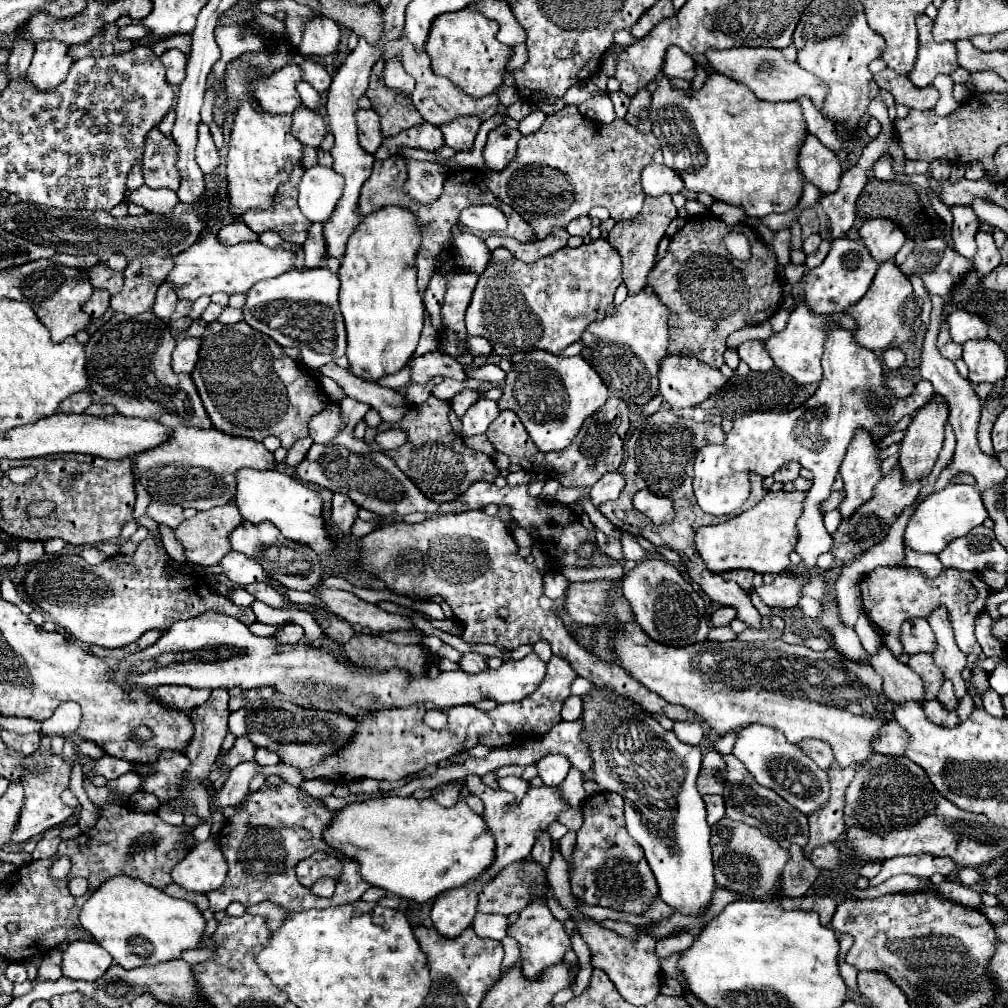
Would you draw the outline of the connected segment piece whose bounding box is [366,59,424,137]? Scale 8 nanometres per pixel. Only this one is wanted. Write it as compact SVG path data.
M378 59L372 69L370 85L366 91L368 99L372 101L372 109L380 115L382 133L386 137L392 137L398 135L400 131L406 131L408 127L424 123L424 117L416 111L416 107L412 107L410 95L384 87L382 71L384 71L384 59Z

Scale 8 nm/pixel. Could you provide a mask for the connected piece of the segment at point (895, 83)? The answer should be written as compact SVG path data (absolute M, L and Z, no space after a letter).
M884 69L884 71L876 73L874 81L878 83L878 87L890 91L898 105L906 105L910 109L928 111L928 109L934 109L934 105L938 101L936 87L928 85L924 89L918 89L912 85L912 81L906 75L900 75L892 69Z

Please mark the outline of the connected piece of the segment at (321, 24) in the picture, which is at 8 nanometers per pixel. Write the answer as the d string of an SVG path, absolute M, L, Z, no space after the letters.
M318 15L306 23L298 51L302 55L336 55L340 39L334 39L334 35L342 35L340 27L332 19Z

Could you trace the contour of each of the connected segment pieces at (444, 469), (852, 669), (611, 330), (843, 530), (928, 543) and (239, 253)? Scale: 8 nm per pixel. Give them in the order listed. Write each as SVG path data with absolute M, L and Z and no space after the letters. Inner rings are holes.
M430 397L422 405L412 405L404 419L398 423L400 429L406 433L406 443L394 451L384 451L388 457L396 461L398 469L408 479L412 479L412 483L416 483L416 487L428 499L438 503L458 499L458 495L462 495L472 483L494 481L500 475L500 469L494 465L494 459L464 447L462 437L450 425L448 411L448 401L436 397Z
M630 621L626 623L624 631L616 635L616 653L620 657L620 663L622 663L622 669L626 673L630 673L634 679L642 681L650 691L658 693L660 697L664 697L666 701L670 703L680 703L692 711L696 711L698 715L702 715L710 727L718 733L718 735L724 735L724 733L730 733L730 731L740 731L742 727L750 725L750 723L760 723L760 725L768 725L768 727L774 727L778 731L782 731L786 735L786 739L790 743L798 743L800 739L806 739L806 737L812 737L812 739L820 739L824 743L828 743L832 747L832 753L834 753L834 759L840 767L848 767L848 765L860 765L864 763L872 753L874 749L870 747L870 739L878 733L880 725L890 721L892 719L892 701L882 693L882 679L880 675L870 667L870 663L852 663L848 659L844 659L842 655L838 655L836 649L826 649L826 651L812 651L808 647L802 647L802 645L788 645L784 643L782 639L768 639L768 641L754 641L754 643L746 643L746 641L726 641L726 643L720 643L720 641L702 641L702 643L696 643L692 647L664 647L662 643L656 643L654 639L648 639L648 635L640 629L640 625L636 621Z
M644 289L640 293L628 295L622 305L618 305L616 317L606 317L604 321L590 323L582 335L584 351L582 357L596 369L596 373L606 383L610 395L620 397L632 405L646 405L658 395L658 373L660 361L668 355L668 307L660 299Z
M894 467L890 475L886 475L884 479L880 479L880 483L876 485L876 491L874 491L872 499L868 499L868 503L864 503L862 507L858 507L852 517L842 519L840 527L832 535L834 537L834 557L836 557L836 561L854 559L858 553L866 553L872 545L880 543L888 535L890 525L898 519L898 515L904 511L904 507L908 507L908 505L912 505L916 501L920 489L922 489L920 481L912 483L912 485L904 485L900 469Z
M948 485L942 491L936 491L928 495L912 515L906 533L904 533L904 545L918 553L932 553L938 555L952 543L952 539L958 539L960 535L968 535L974 527L982 525L988 519L988 511L982 505L980 491L970 485Z
M208 235L174 257L174 269L170 271L168 281L176 285L178 299L188 299L188 301L196 301L198 297L212 295L216 291L228 295L248 293L254 287L254 283L292 271L294 261L296 253L284 247L266 247L258 241L224 247L216 241L214 235Z

